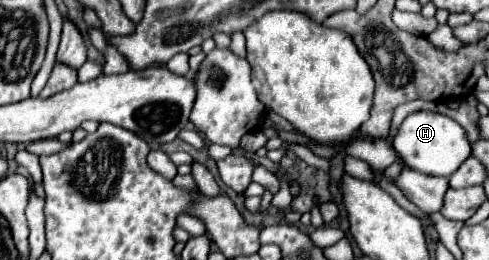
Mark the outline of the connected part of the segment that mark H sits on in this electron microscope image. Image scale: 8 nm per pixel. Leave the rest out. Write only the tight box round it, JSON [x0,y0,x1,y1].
[394,111,472,177]

